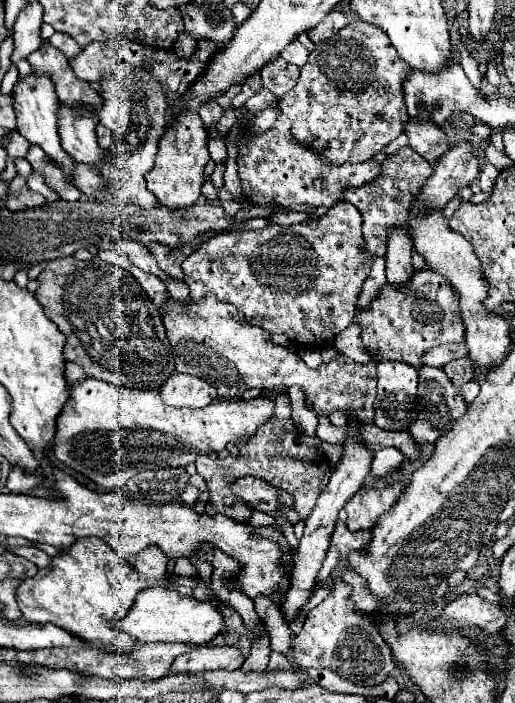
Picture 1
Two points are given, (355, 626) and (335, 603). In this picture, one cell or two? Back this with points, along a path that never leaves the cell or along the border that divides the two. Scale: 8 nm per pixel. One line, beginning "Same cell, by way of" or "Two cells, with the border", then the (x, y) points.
Same cell, by way of (343, 619)

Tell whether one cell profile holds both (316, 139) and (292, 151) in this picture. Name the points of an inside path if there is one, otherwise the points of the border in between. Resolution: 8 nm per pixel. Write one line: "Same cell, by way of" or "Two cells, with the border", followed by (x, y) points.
Two cells, with the border (297, 141), (305, 147), (310, 147), (312, 152), (321, 156), (321, 159), (325, 159), (330, 164), (342, 165), (373, 160)

